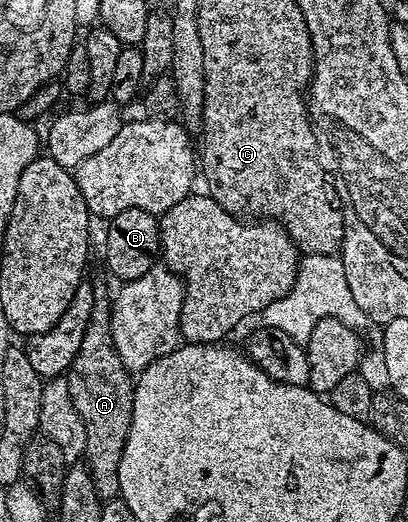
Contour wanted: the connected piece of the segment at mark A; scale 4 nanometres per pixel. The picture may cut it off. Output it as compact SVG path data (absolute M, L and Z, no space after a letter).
M93 279L91 286L92 313L82 334L82 346L78 346L78 354L74 354L74 362L68 368L66 379L74 410L78 410L78 418L82 418L86 426L83 459L94 482L94 490L105 502L120 495L118 462L122 462L126 434L130 434L130 418L134 410L134 376L114 350L110 292L108 296L108 288L100 280Z

